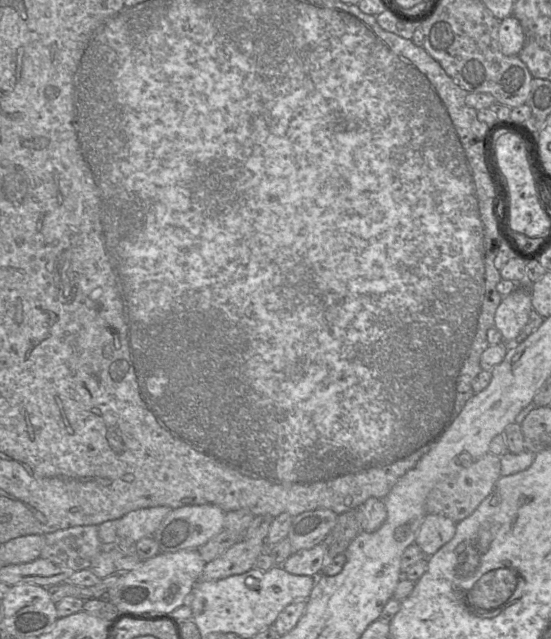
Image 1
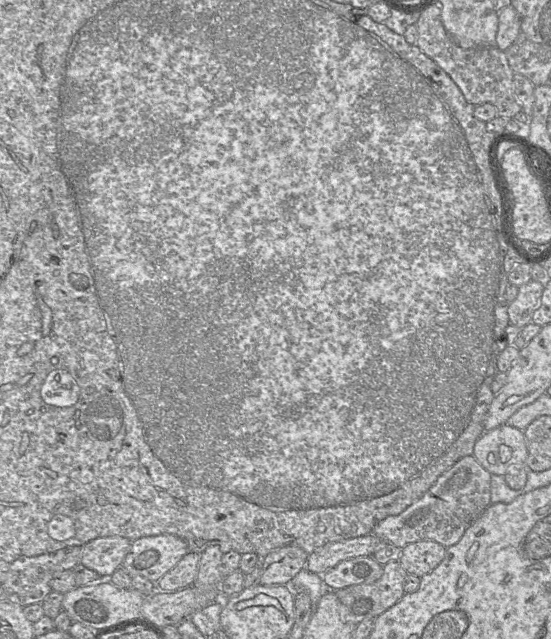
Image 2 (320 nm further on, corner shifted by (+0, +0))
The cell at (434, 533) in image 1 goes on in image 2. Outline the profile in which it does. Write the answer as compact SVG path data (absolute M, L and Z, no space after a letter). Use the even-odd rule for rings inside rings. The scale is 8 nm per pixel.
M422 540L402 548L399 561L408 574L419 577L435 569L444 559L447 548L433 540Z

